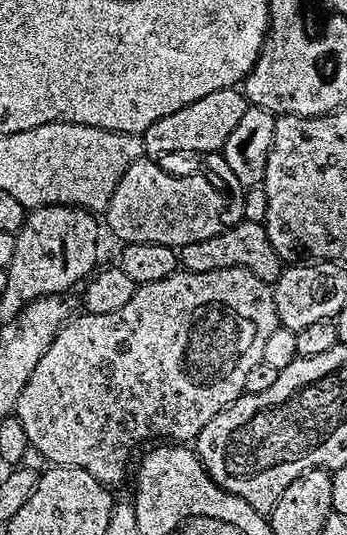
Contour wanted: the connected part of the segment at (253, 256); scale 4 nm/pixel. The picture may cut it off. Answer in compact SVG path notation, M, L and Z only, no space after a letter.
M244 218L238 224L225 228L211 238L184 244L179 250L179 264L187 272L246 268L251 274L255 274L255 278L270 286L277 283L283 271L281 255L277 253L275 246L271 246L271 238L267 238L265 225L256 224Z

